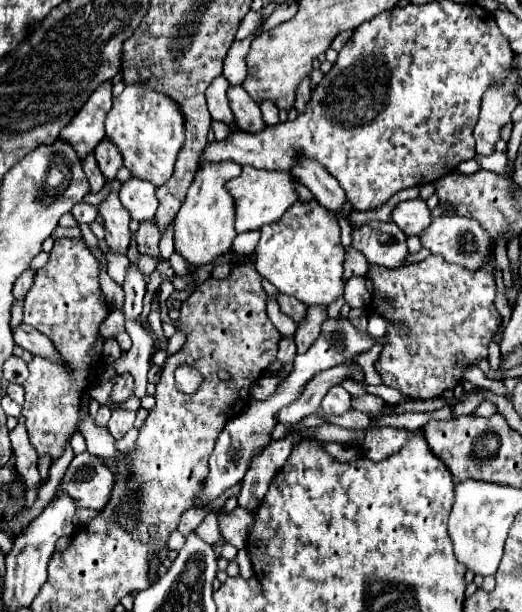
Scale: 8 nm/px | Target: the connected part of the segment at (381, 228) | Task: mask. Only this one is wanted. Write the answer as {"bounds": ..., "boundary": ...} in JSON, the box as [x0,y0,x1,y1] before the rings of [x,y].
{"bounds":[352,221,408,267],"boundary":[[[368,221],[352,229],[352,243],[366,255],[368,263],[376,265],[400,267],[408,257],[406,237],[394,221]]]}

